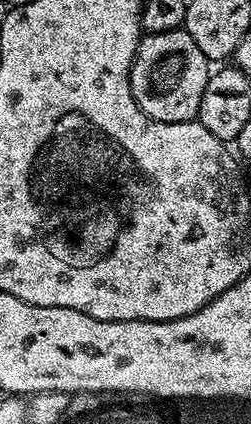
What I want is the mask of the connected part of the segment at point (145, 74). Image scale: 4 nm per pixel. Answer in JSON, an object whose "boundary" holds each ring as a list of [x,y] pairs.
{"boundary":[[[183,29],[167,33],[142,34],[137,46],[137,56],[133,58],[129,84],[131,93],[147,113],[155,121],[164,123],[192,123],[197,119],[199,103],[211,74],[211,61],[191,41],[191,37]]]}

